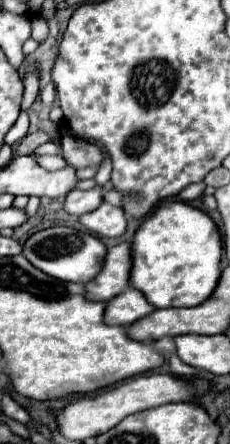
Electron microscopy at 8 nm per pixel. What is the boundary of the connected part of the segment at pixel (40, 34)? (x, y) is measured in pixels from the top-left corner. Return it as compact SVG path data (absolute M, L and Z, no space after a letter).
M35 16L35 18L31 20L31 24L33 24L33 34L31 34L31 38L35 38L39 44L43 44L43 42L47 40L47 36L49 36L49 26L47 26L47 22L45 22L41 16Z

